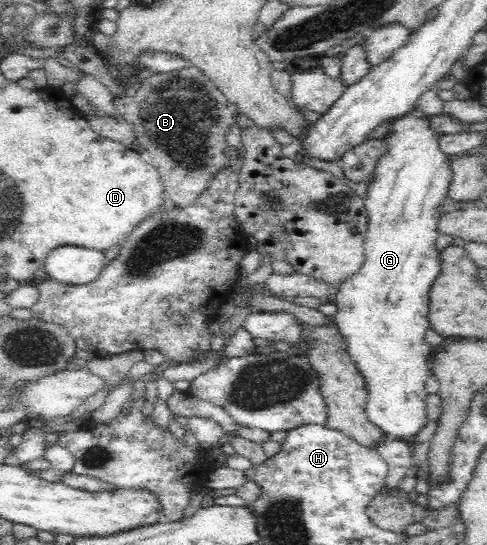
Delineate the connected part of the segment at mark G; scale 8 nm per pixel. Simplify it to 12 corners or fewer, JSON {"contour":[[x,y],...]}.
{"contour":[[397,117],[334,322],[366,420],[428,426],[428,292],[449,165]]}

